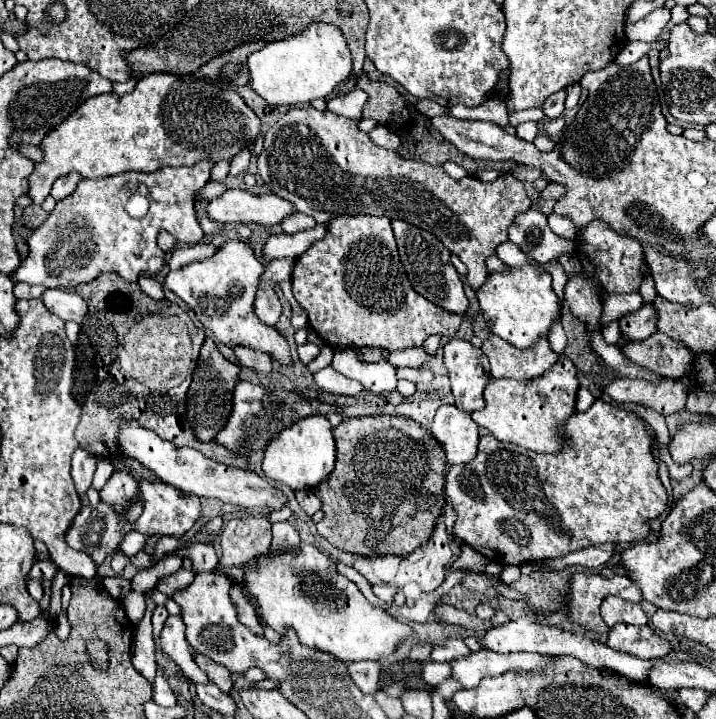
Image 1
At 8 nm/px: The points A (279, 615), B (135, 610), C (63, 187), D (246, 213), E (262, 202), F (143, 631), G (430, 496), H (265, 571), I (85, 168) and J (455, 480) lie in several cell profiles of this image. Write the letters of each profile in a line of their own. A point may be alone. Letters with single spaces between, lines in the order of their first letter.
A H
B
C
D E
F
G
I
J

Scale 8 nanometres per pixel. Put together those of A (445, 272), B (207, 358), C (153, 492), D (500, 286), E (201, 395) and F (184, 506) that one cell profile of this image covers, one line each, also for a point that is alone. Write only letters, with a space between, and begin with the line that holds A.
A
B E
C F
D

